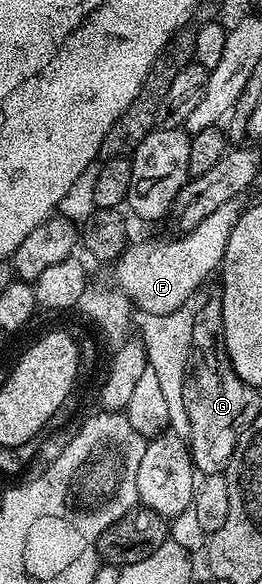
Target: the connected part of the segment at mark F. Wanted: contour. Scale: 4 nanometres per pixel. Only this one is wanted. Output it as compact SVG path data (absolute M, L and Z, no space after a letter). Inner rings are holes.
M236 199L217 207L213 215L201 219L197 227L188 233L180 233L176 241L139 241L128 244L119 260L114 262L114 284L131 301L136 310L145 312L173 312L184 308L186 302L203 285L203 280L223 263L225 247L237 219L245 208L242 200Z

